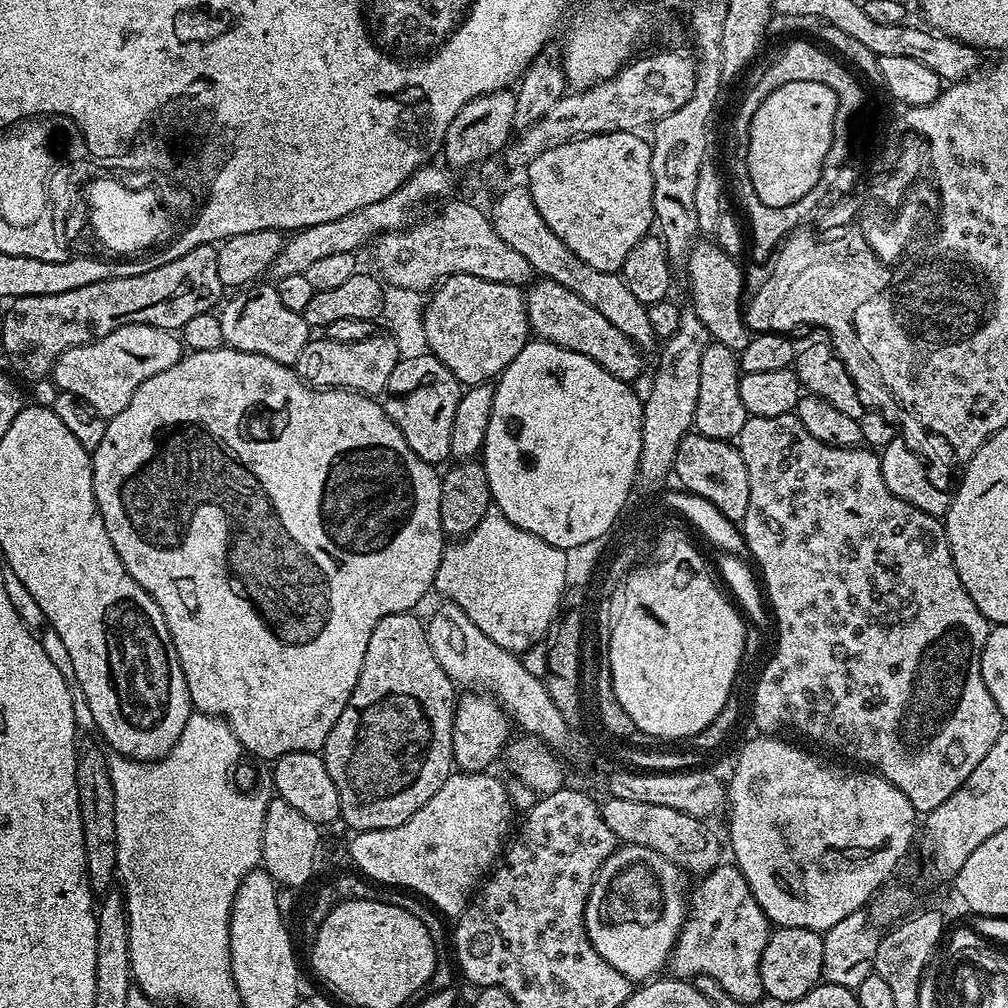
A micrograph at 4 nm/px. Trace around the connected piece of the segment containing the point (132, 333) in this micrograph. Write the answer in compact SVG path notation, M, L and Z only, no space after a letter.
M131 324L114 330L114 334L106 334L106 338L63 352L54 362L50 379L60 392L69 392L82 398L82 402L90 402L100 416L111 418L126 410L130 398L134 398L134 390L138 390L146 378L170 370L181 355L182 341L175 331L149 324Z

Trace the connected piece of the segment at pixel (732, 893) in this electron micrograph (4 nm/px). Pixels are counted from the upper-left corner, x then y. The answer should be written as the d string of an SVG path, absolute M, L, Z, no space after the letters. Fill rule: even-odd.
M721 862L703 877L700 885L690 892L690 907L684 921L684 929L680 932L672 955L668 957L667 967L672 968L671 975L676 978L695 978L709 976L724 990L729 991L738 1002L752 1006L765 999L760 963L762 952L766 950L766 942L770 935L768 915L758 906L742 870L732 862Z

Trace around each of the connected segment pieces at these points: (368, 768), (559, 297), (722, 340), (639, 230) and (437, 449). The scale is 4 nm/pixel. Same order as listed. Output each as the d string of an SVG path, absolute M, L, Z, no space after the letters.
M415 611L390 614L374 626L370 642L366 642L362 674L358 674L350 702L346 702L342 718L334 722L322 749L326 770L330 770L334 786L338 786L340 820L356 832L402 826L438 794L442 782L454 771L452 735L458 688L446 670L438 666L425 621L416 615Z
M540 278L527 289L526 299L528 327L539 339L548 340L578 354L586 354L586 358L598 362L602 370L614 374L614 378L619 380L636 382L643 374L645 353L630 338L626 338L622 330L610 326L610 322L606 322L606 318L602 318L602 314L598 314L590 302L582 302L582 298L566 290L566 286Z
M715 242L697 243L688 255L686 271L688 284L692 287L691 311L702 318L709 337L717 344L724 344L729 350L739 354L749 342L753 333L744 322L742 297L745 295L745 273L736 265L737 261L727 256Z
M636 132L598 133L582 136L560 146L554 146L538 154L534 162L528 165L526 187L534 198L534 206L538 206L538 214L578 254L586 266L594 266L594 270L619 272L626 262L626 254L634 250L639 240L649 235L654 228L654 182L650 158L652 150L647 139Z
M431 354L424 356L405 355L394 366L394 374L390 374L390 382L386 382L382 393L382 403L386 414L402 430L402 438L422 458L422 462L440 466L444 459L452 456L450 450L450 430L454 430L454 410L458 410L458 402L462 385Z

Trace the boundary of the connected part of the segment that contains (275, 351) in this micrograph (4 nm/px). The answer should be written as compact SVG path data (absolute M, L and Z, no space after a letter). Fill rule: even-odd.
M262 283L245 286L223 301L218 315L222 322L224 343L246 354L262 354L266 358L274 358L274 362L295 365L298 354L302 354L302 346L306 346L310 339L308 323L301 313L289 310L279 300L275 286Z

